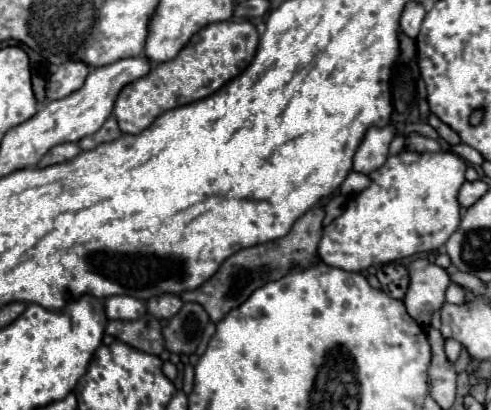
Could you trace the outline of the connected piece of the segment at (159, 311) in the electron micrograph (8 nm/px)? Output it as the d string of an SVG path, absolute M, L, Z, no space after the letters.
M164 294L158 298L150 298L148 300L148 312L156 318L172 318L180 308L182 308L182 300L174 294Z

